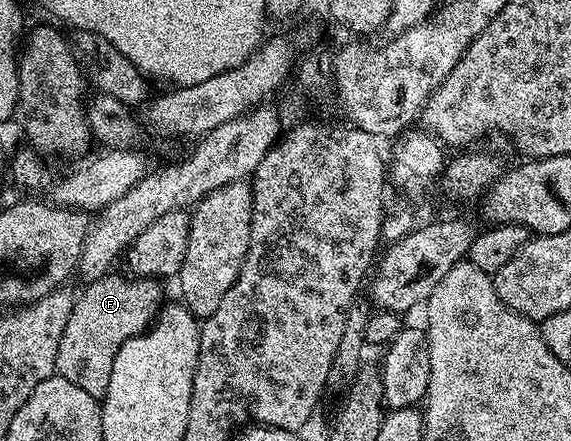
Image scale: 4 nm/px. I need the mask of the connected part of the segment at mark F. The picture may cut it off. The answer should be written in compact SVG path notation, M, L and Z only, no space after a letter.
M109 275L87 282L80 297L78 293L73 300L66 331L62 331L62 343L58 343L56 373L97 399L106 395L114 355L118 355L122 343L149 328L162 308L159 280L124 277Z

